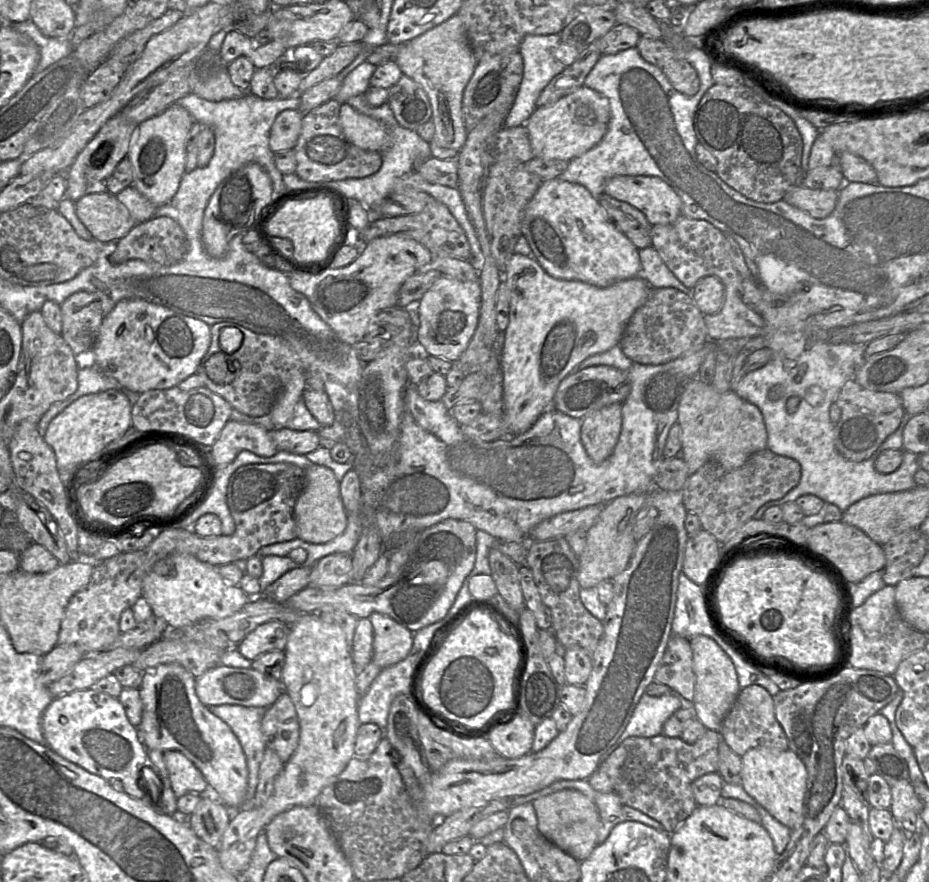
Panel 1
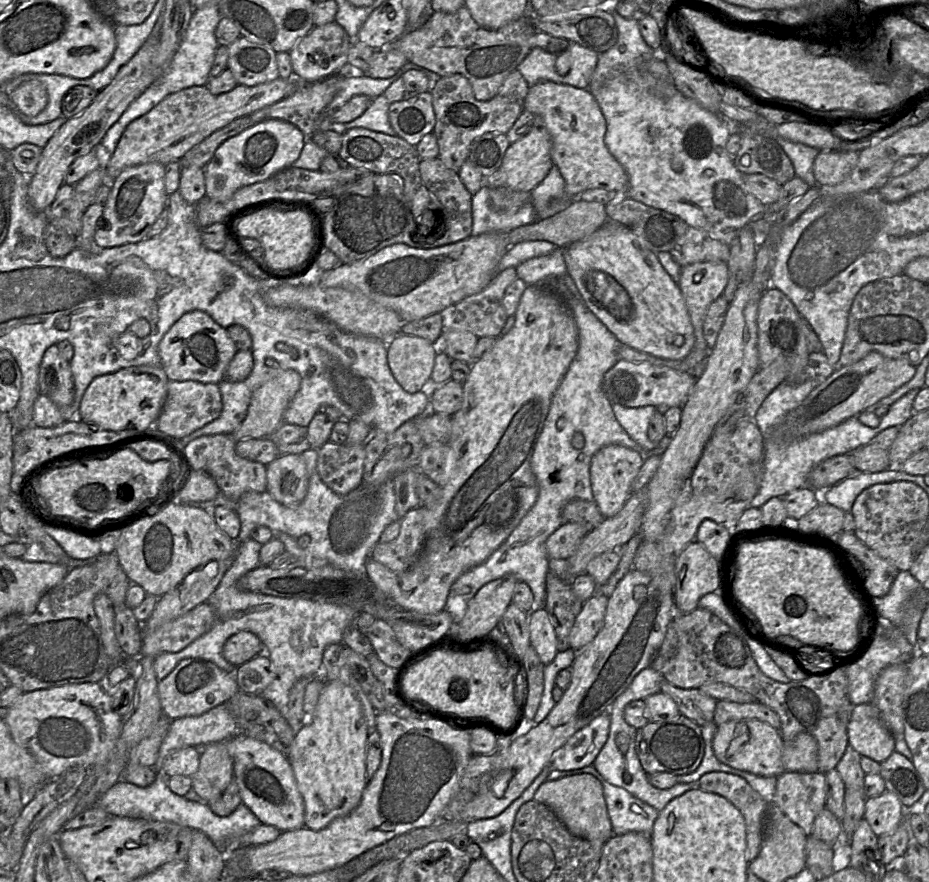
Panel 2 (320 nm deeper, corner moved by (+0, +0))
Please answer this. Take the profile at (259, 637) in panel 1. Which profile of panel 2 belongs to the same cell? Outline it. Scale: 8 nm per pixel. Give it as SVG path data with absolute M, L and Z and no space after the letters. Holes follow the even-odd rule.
M240 631L227 639L223 646L223 657L236 667L264 653L260 638L250 631Z

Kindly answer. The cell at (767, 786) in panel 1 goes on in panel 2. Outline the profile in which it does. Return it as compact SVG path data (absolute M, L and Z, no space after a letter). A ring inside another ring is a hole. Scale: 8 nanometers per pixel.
M758 719L727 721L717 726L712 748L716 758L733 768L760 776L778 777L783 773L782 750L784 739L779 730Z

